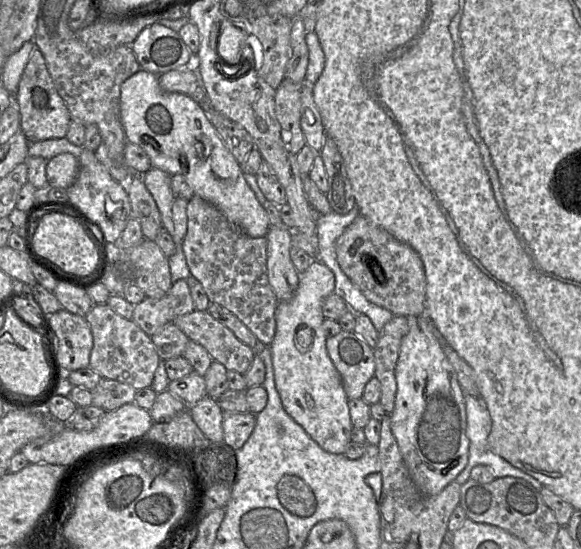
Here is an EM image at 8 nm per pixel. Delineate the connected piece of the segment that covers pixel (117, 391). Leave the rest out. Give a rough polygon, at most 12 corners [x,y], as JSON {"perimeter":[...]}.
{"perimeter":[[102,378],[92,405],[109,412],[134,403],[136,390]]}

